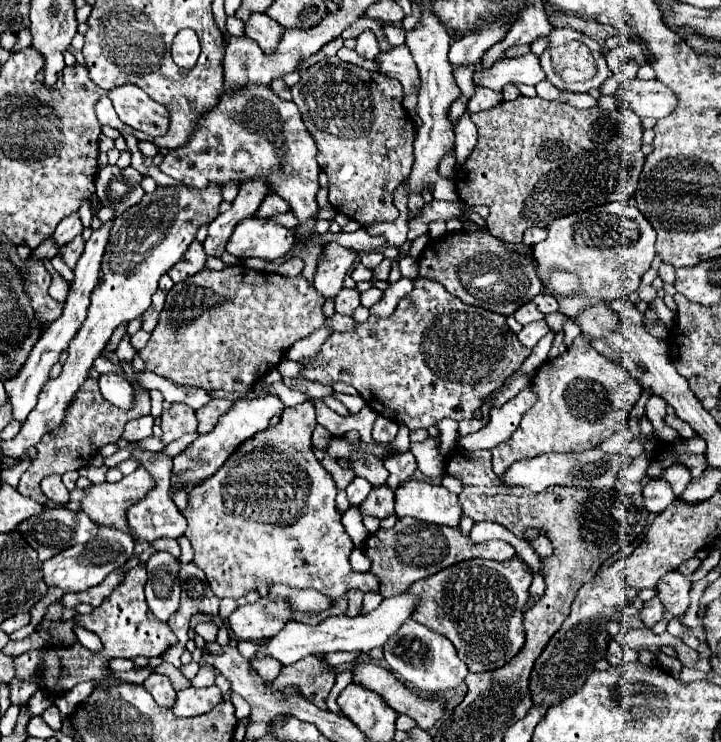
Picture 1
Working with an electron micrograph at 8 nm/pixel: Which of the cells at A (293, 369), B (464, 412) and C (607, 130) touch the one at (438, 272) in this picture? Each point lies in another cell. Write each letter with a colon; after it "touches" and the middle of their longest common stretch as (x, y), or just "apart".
A: apart
B: touches (461, 299)
C: touches (492, 234)

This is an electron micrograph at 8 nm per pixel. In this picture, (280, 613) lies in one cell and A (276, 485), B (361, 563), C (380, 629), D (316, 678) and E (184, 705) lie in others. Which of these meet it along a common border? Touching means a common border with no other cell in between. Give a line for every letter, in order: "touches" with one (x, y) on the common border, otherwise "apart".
A: touches (303, 588)
B: apart
C: touches (281, 629)
D: apart
E: apart

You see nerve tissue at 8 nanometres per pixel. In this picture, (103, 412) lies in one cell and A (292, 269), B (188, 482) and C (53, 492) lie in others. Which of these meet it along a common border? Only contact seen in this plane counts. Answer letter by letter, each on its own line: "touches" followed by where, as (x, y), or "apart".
A: apart
B: apart
C: touches (45, 477)

